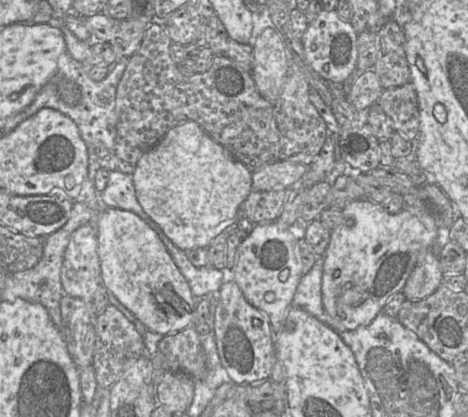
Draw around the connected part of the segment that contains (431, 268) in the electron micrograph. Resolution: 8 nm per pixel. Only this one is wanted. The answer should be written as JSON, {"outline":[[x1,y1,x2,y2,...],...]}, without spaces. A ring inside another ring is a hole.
{"outline":[[428,251,407,279,402,293,409,301,419,301,430,296,442,284,443,274,438,257]]}

